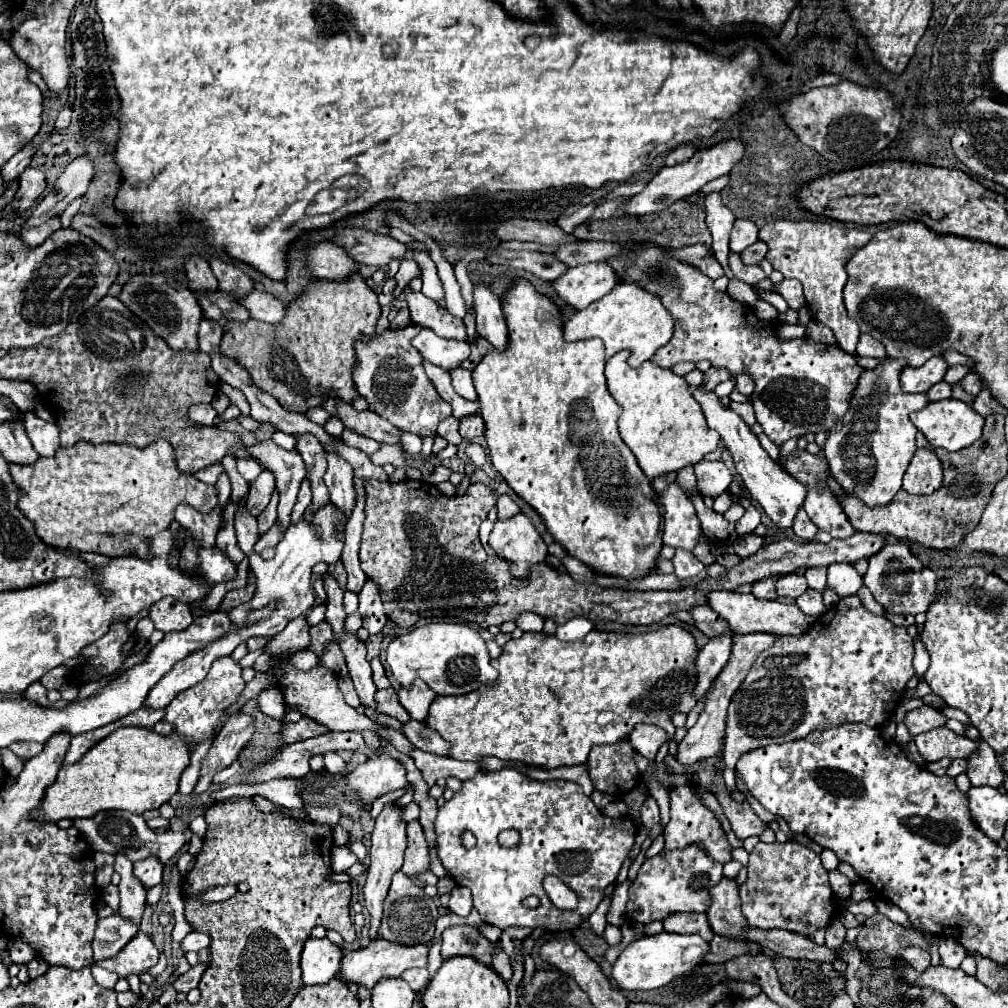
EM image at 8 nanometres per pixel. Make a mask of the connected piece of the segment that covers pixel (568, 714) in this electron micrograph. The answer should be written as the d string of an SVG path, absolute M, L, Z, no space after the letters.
M663 625L647 633L593 629L579 641L559 641L555 635L547 633L523 633L503 647L501 657L491 661L499 671L497 681L467 695L437 697L429 707L425 725L439 731L439 735L453 745L449 757L459 761L479 761L481 757L493 755L545 769L581 765L591 747L613 745L629 737L639 721L663 727L671 737L675 733L671 715L689 713L697 703L697 653L695 637L679 625Z

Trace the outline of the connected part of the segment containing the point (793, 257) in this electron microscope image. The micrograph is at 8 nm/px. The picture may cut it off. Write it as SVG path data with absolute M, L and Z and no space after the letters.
M777 219L759 229L759 239L767 243L769 251L765 259L773 265L775 271L783 273L783 277L793 277L803 283L807 307L815 321L829 327L837 343L849 355L855 355L855 347L859 343L859 325L847 317L847 309L843 305L843 287L847 283L845 265L851 255L865 247L871 239L867 231L855 229L847 223L839 221L791 221L791 219Z

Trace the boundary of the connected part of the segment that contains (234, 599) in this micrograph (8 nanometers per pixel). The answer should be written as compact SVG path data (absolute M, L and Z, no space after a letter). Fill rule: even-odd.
M251 567L247 569L247 585L243 589L233 589L233 591L227 591L223 603L219 605L219 609L227 609L231 611L233 607L239 607L247 601L251 601L251 597L255 595L257 591L257 585L255 585L255 573L251 571Z

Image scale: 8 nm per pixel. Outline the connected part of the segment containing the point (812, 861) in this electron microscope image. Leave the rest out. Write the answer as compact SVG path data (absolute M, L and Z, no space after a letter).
M759 841L755 849L749 853L749 875L747 881L741 883L741 909L749 925L761 927L761 929L787 929L801 935L811 935L813 931L827 927L827 923L835 915L835 897L831 893L829 881L827 881L827 869L823 869L819 855L815 855L811 849L803 847L797 841L785 841L785 843L763 843Z

